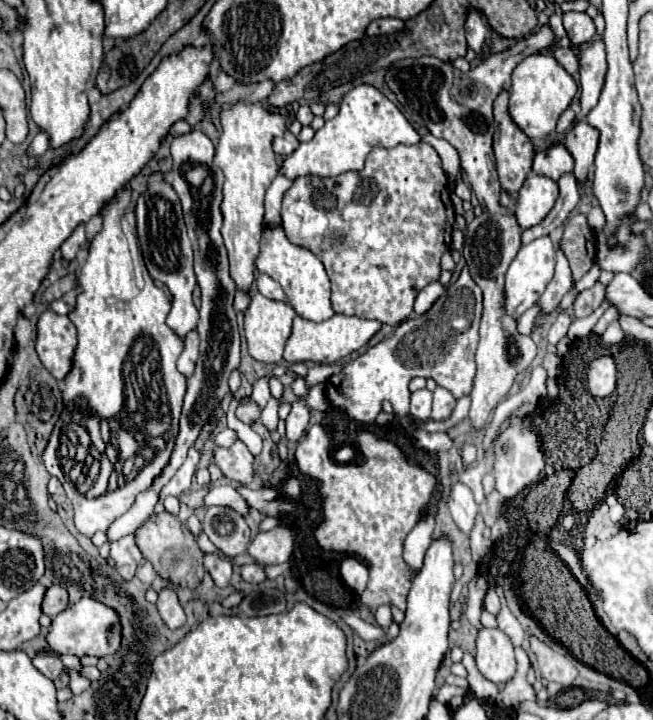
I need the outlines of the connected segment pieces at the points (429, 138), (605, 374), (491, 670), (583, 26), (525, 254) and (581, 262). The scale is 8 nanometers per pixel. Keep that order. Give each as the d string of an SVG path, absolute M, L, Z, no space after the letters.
M427 134L427 136L423 136L421 140L427 142L427 144L431 144L431 146L437 150L437 154L439 154L441 160L443 160L443 170L445 170L447 178L449 178L449 180L455 180L457 174L459 174L459 170L461 170L461 162L459 162L457 150L455 150L447 140L435 138L433 134Z
M603 356L591 362L589 372L587 372L587 380L589 380L589 390L593 396L599 398L607 398L615 392L615 362L611 356Z
M481 628L477 634L477 668L479 672L499 684L509 682L515 674L515 650L509 636L501 628Z
M565 12L563 14L563 26L567 30L567 36L573 44L585 44L595 36L595 24L593 18L587 12Z
M549 236L537 238L517 252L515 260L511 262L507 276L505 276L505 312L513 318L519 318L525 310L529 310L541 296L541 292L547 288L547 284L553 278L553 268L555 268L555 246Z
M573 214L567 220L559 248L569 260L573 272L573 284L575 284L591 270L597 252L597 238L595 232L589 228L585 214Z

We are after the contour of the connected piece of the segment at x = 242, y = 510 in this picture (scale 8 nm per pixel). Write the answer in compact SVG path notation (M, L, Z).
M213 486L205 496L205 506L229 506L239 514L249 514L249 504L233 486Z

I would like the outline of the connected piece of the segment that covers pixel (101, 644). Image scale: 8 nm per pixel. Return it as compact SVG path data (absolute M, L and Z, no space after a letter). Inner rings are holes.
M81 598L77 604L69 606L65 612L53 618L51 630L47 634L47 644L57 654L75 654L79 658L83 654L91 654L99 658L117 652L121 644L121 626L117 614L109 606L93 598Z

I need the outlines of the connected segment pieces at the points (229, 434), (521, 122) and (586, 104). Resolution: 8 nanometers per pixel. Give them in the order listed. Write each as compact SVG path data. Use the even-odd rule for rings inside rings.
M225 428L223 432L219 432L219 434L215 436L215 442L217 442L219 446L223 446L223 448L229 448L235 440L237 440L237 434L235 434L235 430L231 430L231 428Z
M531 54L519 62L513 70L513 86L509 88L509 114L515 124L531 138L543 140L555 130L557 118L569 108L577 94L577 82L573 76L555 60L553 54Z
M601 38L581 50L579 66L581 66L581 82L579 82L581 84L581 114L577 116L577 120L583 120L587 112L593 108L593 104L597 104L597 98L605 84L607 52L605 52L605 42Z

